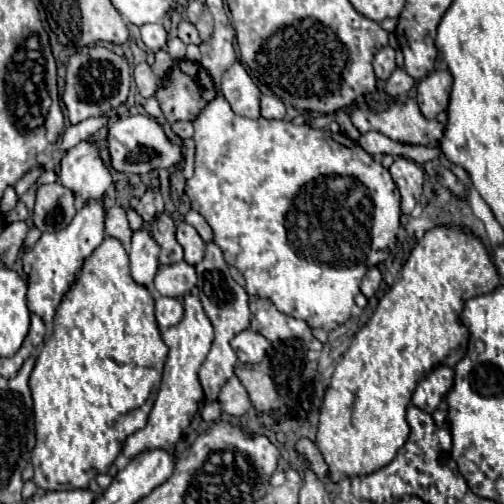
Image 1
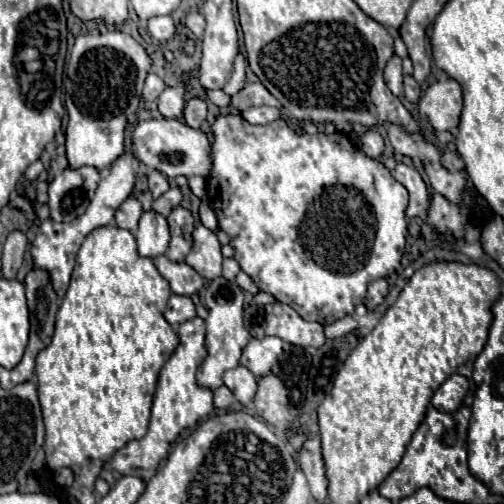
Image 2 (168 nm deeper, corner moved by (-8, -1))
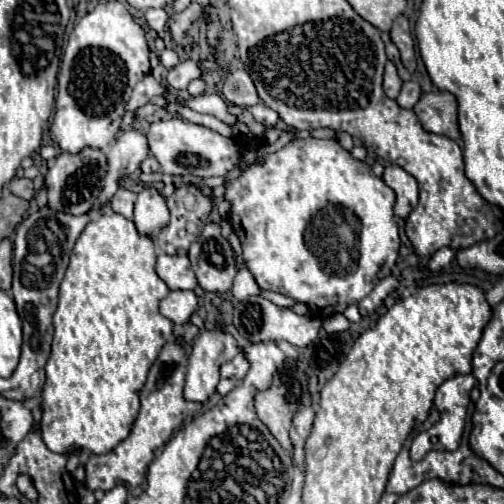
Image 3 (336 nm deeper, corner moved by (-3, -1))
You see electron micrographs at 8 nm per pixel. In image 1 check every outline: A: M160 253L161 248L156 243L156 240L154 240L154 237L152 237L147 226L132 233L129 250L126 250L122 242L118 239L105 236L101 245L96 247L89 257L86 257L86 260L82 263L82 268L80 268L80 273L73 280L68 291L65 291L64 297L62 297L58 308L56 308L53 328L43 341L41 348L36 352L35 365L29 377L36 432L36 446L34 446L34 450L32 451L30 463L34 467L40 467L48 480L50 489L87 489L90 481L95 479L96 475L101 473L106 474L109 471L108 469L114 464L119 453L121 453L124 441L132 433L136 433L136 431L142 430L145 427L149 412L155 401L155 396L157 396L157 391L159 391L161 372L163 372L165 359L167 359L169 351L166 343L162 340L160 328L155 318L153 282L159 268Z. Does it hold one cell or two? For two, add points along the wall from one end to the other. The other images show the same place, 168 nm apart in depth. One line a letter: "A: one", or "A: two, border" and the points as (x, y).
A: two, border (128, 250), (129, 273), (137, 282), (152, 289)

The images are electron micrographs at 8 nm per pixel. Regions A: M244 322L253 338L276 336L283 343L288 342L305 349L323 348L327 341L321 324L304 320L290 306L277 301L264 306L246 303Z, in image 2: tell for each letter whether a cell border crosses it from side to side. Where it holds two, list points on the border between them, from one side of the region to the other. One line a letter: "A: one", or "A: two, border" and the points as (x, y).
A: one

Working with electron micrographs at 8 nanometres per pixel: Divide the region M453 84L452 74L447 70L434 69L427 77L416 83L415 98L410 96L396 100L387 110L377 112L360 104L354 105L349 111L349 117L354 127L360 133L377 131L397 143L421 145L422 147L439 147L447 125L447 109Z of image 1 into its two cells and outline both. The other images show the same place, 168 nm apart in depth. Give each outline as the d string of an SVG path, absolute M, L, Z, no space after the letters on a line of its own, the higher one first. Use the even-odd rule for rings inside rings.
M434 69L427 77L416 83L415 95L419 109L426 119L437 118L439 113L447 112L452 74L447 70Z
M412 96L394 101L387 110L381 112L370 110L366 106L360 109L358 106L361 105L356 104L350 109L349 117L354 127L360 133L377 131L385 137L389 137L392 141L408 145L421 145L422 147L429 148L439 147L448 121L447 112L439 113L437 118L431 120L426 119L422 115L419 105L417 105L417 100Z

